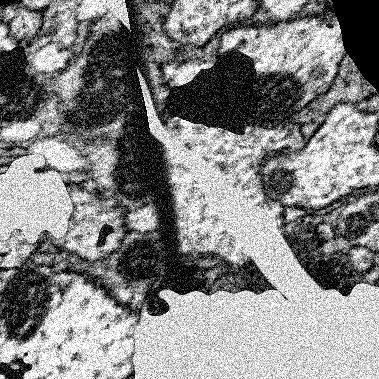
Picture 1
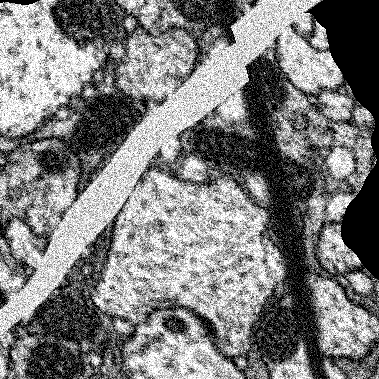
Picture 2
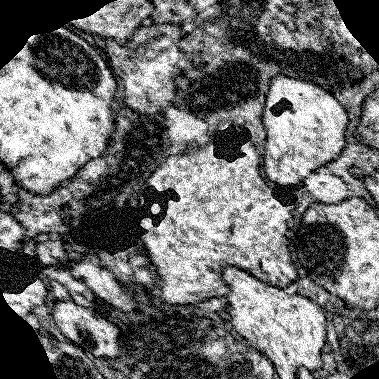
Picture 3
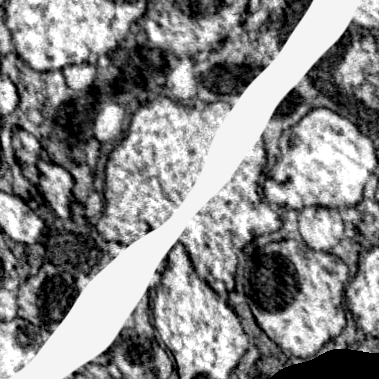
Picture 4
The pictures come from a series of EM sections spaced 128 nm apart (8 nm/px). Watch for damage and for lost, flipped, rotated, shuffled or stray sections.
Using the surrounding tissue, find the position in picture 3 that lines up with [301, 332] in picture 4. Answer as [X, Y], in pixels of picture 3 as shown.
[363, 274]

